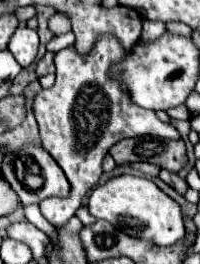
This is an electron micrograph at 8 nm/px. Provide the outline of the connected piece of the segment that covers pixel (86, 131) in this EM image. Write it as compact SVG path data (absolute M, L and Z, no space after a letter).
M113 35L97 37L93 49L87 55L81 55L75 47L61 49L55 55L57 73L53 87L35 93L35 119L39 125L41 143L59 163L71 185L69 197L51 197L39 203L41 215L51 225L63 225L63 221L69 221L75 215L75 209L81 207L85 193L99 183L101 161L115 143L125 137L141 135L165 139L181 137L173 125L159 121L155 111L131 105L131 101L119 93L119 85L115 85L115 81L107 81L107 69L111 67L111 61L119 61L123 53L125 51L119 39Z

